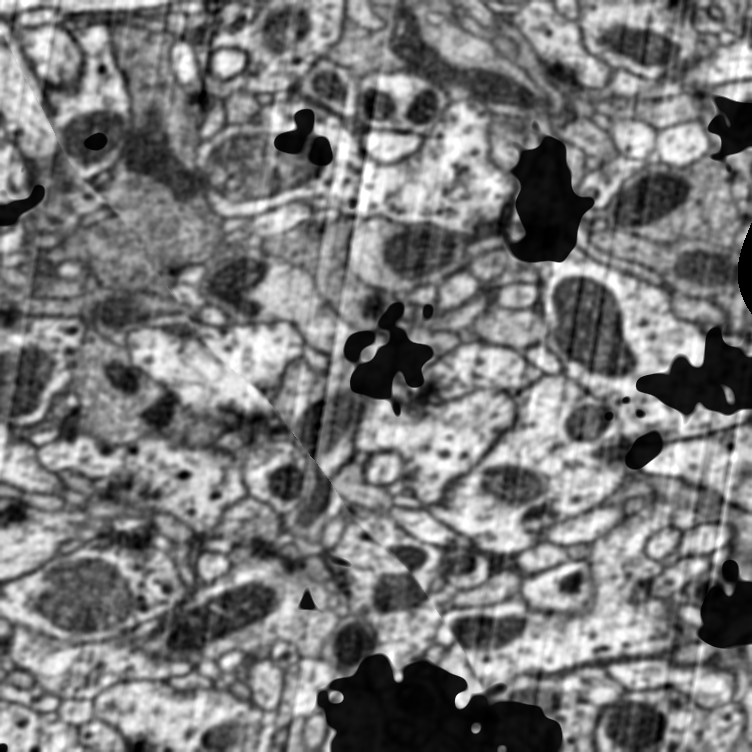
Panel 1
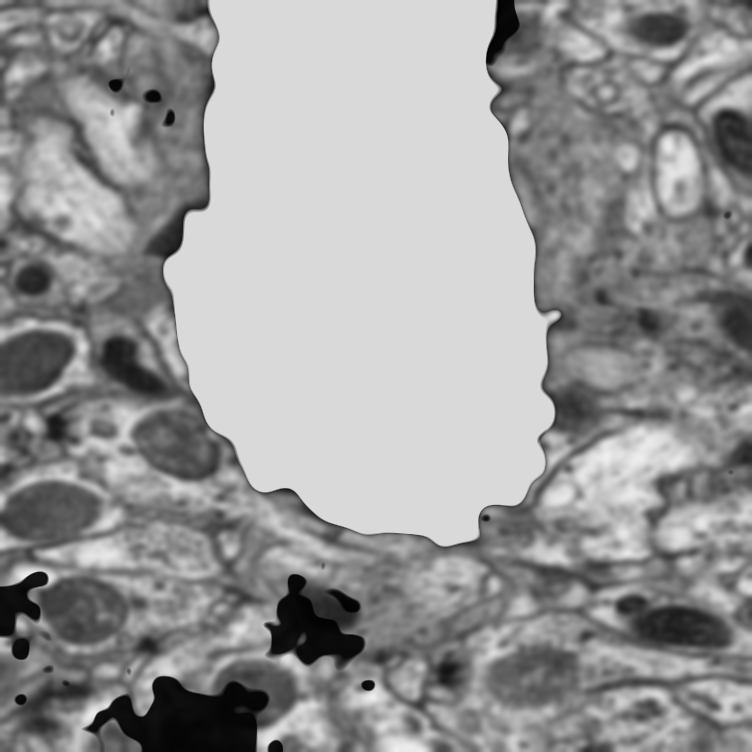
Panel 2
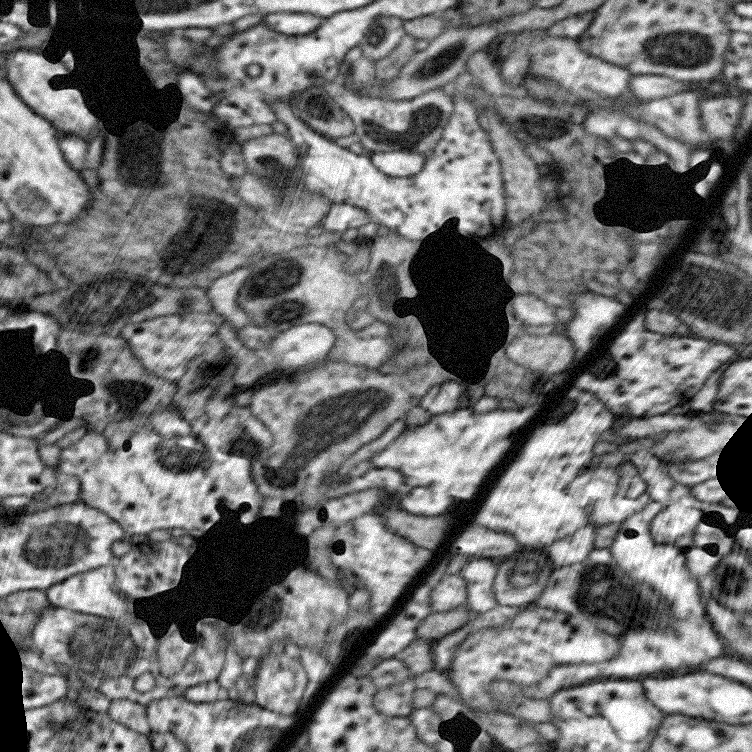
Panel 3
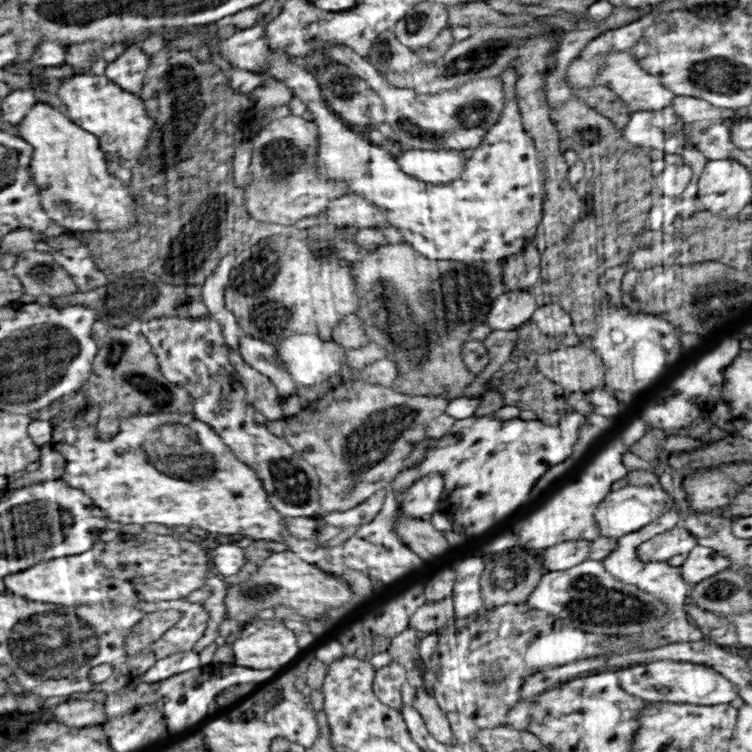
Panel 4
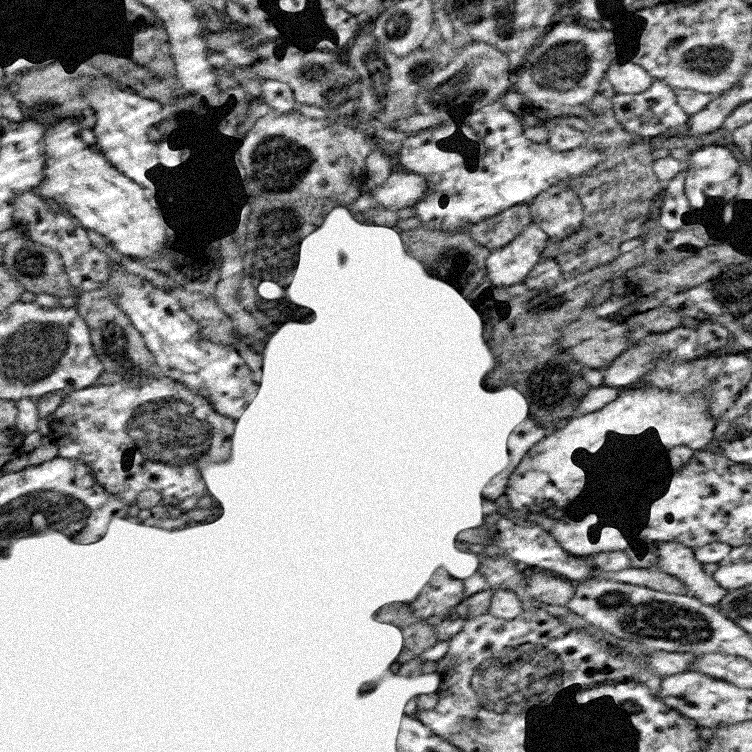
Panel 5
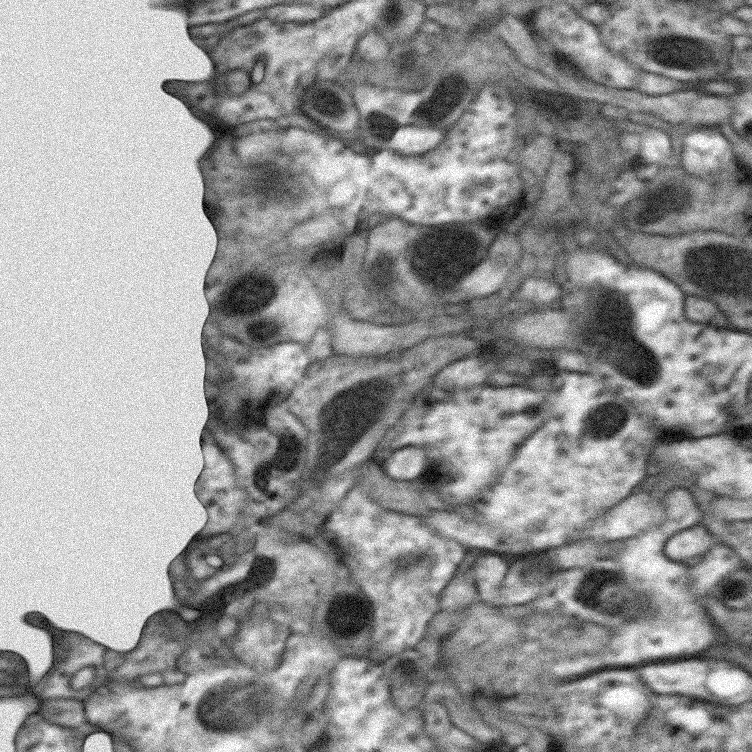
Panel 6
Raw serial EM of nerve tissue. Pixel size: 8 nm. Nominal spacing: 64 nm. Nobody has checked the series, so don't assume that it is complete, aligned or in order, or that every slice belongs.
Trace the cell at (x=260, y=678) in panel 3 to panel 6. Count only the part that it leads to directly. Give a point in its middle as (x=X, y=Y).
(x=259, y=642)

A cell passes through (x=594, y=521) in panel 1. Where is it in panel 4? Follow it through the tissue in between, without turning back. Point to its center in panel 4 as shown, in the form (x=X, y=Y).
(x=627, y=510)

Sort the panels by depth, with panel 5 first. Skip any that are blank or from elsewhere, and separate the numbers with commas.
5, 2, 4, 3, 6, 1

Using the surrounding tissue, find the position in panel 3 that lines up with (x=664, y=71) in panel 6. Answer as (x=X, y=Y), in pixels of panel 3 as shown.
(x=655, y=71)

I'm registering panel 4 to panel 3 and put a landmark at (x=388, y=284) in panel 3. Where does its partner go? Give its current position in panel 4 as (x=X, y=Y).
(x=387, y=302)

